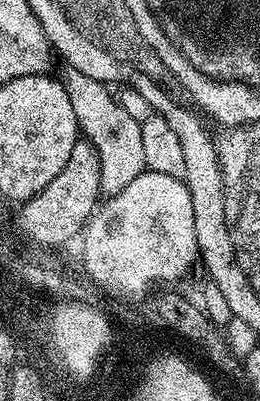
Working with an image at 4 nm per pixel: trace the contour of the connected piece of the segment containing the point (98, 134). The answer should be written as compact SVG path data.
M69 68L64 76L66 92L78 121L81 134L98 151L101 159L101 189L105 196L119 196L125 192L136 177L145 174L142 124L132 118L120 105L119 100L109 92L109 86L87 77L79 70Z

